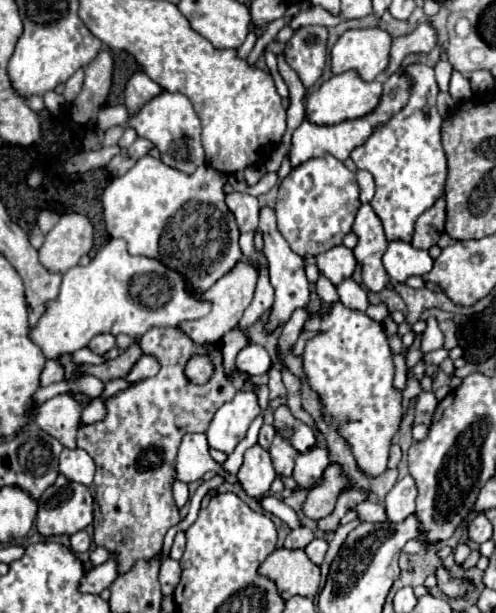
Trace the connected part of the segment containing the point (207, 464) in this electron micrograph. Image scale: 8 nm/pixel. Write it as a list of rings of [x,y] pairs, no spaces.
[[[186,434],[182,438],[178,458],[176,458],[178,480],[190,484],[200,480],[208,470],[214,470],[230,484],[238,481],[236,475],[228,474],[218,462],[212,460],[206,434]]]

